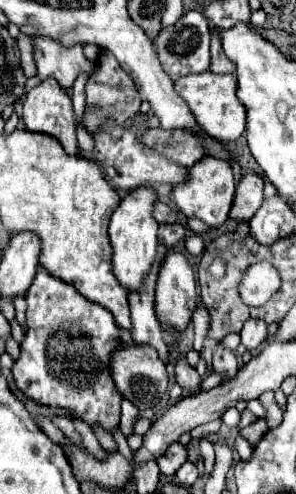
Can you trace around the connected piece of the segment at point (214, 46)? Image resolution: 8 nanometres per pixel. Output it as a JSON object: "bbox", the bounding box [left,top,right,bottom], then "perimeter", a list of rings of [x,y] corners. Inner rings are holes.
{"bbox":[211,36,233,74],"perimeter":[[[217,36],[211,38],[211,72],[215,74],[229,74],[233,72],[233,64],[225,58],[225,54],[221,54],[221,44],[217,42]]]}

